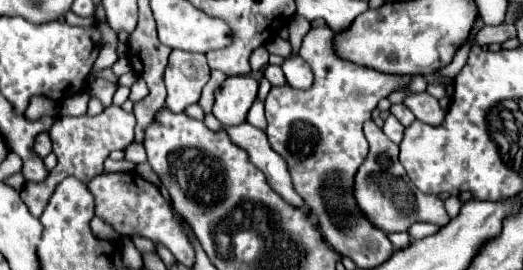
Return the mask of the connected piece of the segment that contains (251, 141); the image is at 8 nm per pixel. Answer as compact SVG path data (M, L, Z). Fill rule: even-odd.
M248 122L224 128L234 144L244 148L250 154L250 160L254 162L256 168L260 168L270 184L270 188L280 194L288 204L302 208L302 196L294 190L294 184L290 182L290 172L286 166L286 160L274 152L268 144L268 138L262 130L250 126Z

